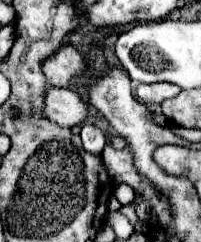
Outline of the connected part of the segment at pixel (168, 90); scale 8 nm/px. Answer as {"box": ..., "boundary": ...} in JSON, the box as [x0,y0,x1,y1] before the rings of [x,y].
{"box":[136,83,182,104],"boundary":[[[150,83],[150,85],[138,85],[136,87],[136,99],[148,104],[161,104],[162,101],[176,97],[182,89],[172,83]]]}

